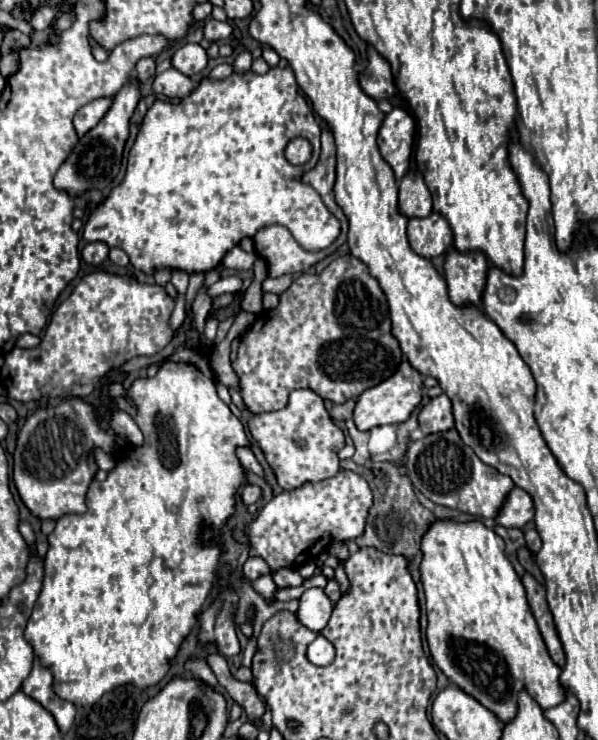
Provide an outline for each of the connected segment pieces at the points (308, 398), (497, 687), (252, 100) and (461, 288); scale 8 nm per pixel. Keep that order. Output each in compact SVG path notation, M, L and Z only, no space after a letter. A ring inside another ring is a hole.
M310 390L290 392L286 408L254 414L246 422L246 426L252 440L254 434L264 434L258 438L258 446L262 448L266 462L276 474L278 486L282 490L294 490L298 484L304 482L326 480L330 476L336 476L336 472L340 470L338 452L344 448L344 434L330 420L322 398Z
M442 518L442 520L434 520L428 530L422 536L422 562L420 562L420 580L422 580L422 588L424 588L424 596L426 596L426 614L428 614L428 628L426 628L426 640L428 640L428 648L430 648L430 656L436 662L436 666L450 678L452 684L460 686L464 692L470 692L470 696L474 696L482 706L490 708L502 722L512 720L514 712L516 712L516 694L518 690L526 688L530 692L530 696L534 696L534 700L544 708L552 708L558 706L564 700L564 692L562 686L558 682L560 678L560 666L556 666L544 646L544 640L540 636L540 630L536 626L536 620L530 612L528 600L526 600L526 590L522 586L520 576L516 574L516 570L512 568L510 560L504 554L504 540L486 524L482 524L480 520L470 520L470 522L460 522L460 520L450 520L450 518Z
M276 66L276 68L270 68L266 74L256 74L252 70L242 72L242 74L234 72L234 74L230 74L224 80L210 80L208 76L204 76L200 80L200 84L196 86L196 90L188 98L184 98L180 102L162 102L162 100L154 102L154 106L148 110L142 126L140 126L138 138L136 138L136 142L134 142L134 146L130 150L124 182L120 186L116 186L110 192L110 196L90 214L82 236L84 236L86 242L104 242L110 248L122 248L128 254L132 266L136 270L146 272L146 274L152 274L156 268L176 268L176 270L184 270L188 274L214 270L222 262L224 254L228 250L232 250L242 238L246 238L246 236L252 238L260 228L272 226L272 224L286 226L292 232L294 240L304 250L320 252L320 250L328 248L340 236L340 222L322 204L322 198L318 196L318 192L314 192L314 188L304 184L302 178L300 178L306 170L314 168L314 164L318 162L318 156L320 156L320 126L318 126L318 122L316 122L316 118L314 118L314 114L312 114L312 110L310 110L310 106L308 106L308 102L306 102L306 98L302 94L302 90L300 90L300 86L298 86L298 82L294 78L292 68L278 68ZM294 138L306 138L312 144L312 150L314 150L312 158L304 166L294 166L284 156L284 150L286 150L288 142L294 140Z
M450 248L444 258L444 278L450 300L458 306L482 302L482 284L486 284L488 260L480 250L460 252Z

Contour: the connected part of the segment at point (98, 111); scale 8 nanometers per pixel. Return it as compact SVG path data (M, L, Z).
M98 98L98 100L92 100L90 104L82 106L78 110L78 114L74 116L76 132L80 136L84 136L90 128L94 128L102 120L102 116L108 112L110 104L112 104L112 98Z

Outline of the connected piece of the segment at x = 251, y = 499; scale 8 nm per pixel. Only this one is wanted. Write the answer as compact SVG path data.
M248 484L248 486L244 486L244 490L242 490L242 494L240 494L240 498L242 498L242 502L246 504L246 506L250 506L250 504L254 504L258 498L260 498L260 488L258 486L252 486L252 484Z

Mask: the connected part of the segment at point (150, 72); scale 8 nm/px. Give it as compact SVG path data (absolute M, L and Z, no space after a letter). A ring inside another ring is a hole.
M142 58L138 64L136 64L136 80L138 82L146 82L148 78L154 76L154 70L156 70L156 64L152 58Z

